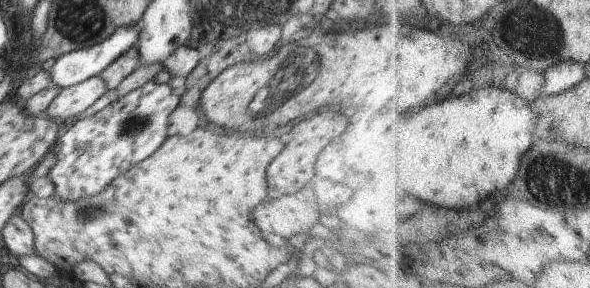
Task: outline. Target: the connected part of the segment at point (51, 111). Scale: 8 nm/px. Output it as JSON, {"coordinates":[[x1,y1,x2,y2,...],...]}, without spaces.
{"coordinates":[[100,75,90,77,84,82,63,88,44,115,60,122,77,117,88,110,107,90]]}

